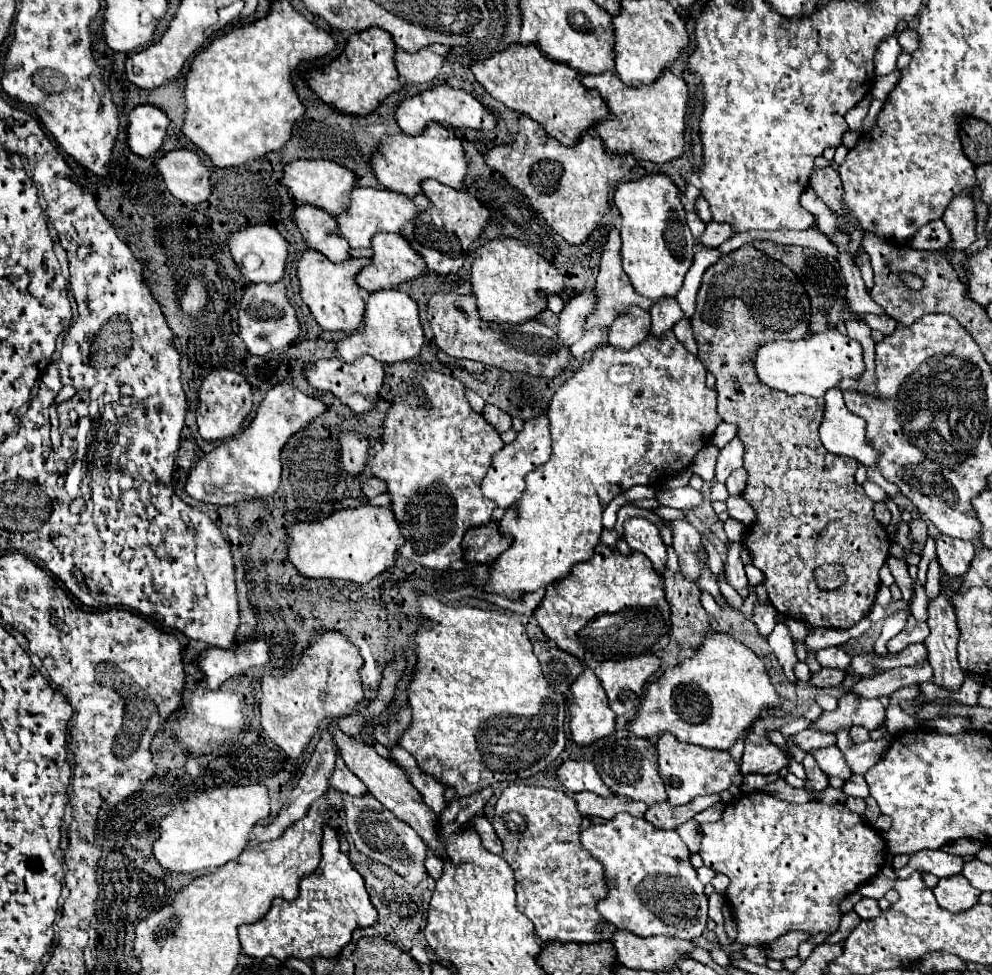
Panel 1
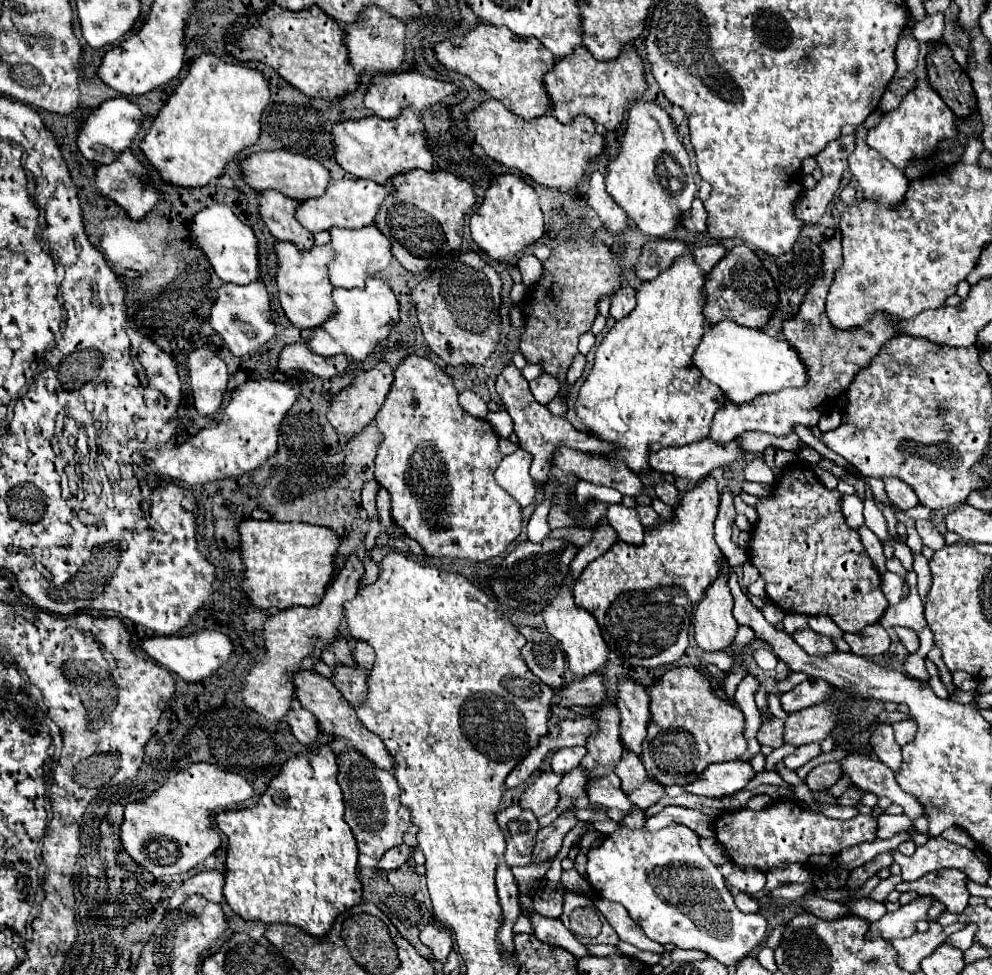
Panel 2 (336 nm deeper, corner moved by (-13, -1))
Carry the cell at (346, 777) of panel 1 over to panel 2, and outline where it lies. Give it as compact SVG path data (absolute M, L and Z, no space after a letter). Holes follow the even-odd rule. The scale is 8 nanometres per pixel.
M305 708L289 710L285 720L287 720L291 732L295 734L295 738L301 744L305 744L305 746L317 744L317 738L319 738L319 722L317 722L317 718L313 718L313 714L309 710L305 710Z

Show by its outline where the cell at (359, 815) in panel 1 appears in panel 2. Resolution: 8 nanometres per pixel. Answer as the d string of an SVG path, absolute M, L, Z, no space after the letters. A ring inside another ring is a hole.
M347 750L339 756L339 786L345 800L345 822L353 830L363 854L379 860L387 850L403 844L403 832L411 826L411 810L401 804L401 790L391 772L377 768L359 752Z

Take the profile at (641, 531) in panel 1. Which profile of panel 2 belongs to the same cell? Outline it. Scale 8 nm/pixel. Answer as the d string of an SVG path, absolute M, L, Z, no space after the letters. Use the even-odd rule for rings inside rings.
M611 504L605 516L607 516L609 524L617 530L619 540L623 540L627 544L633 544L633 546L641 546L643 544L645 528L639 522L637 510L627 508L623 504Z

